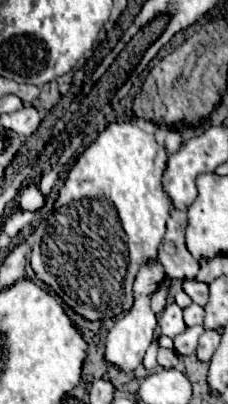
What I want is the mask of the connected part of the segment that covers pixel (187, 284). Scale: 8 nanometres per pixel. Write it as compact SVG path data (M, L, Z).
M185 280L183 282L183 290L191 296L191 300L199 306L205 306L207 300L209 300L209 286L207 284L201 284L201 282L195 282L195 280Z

